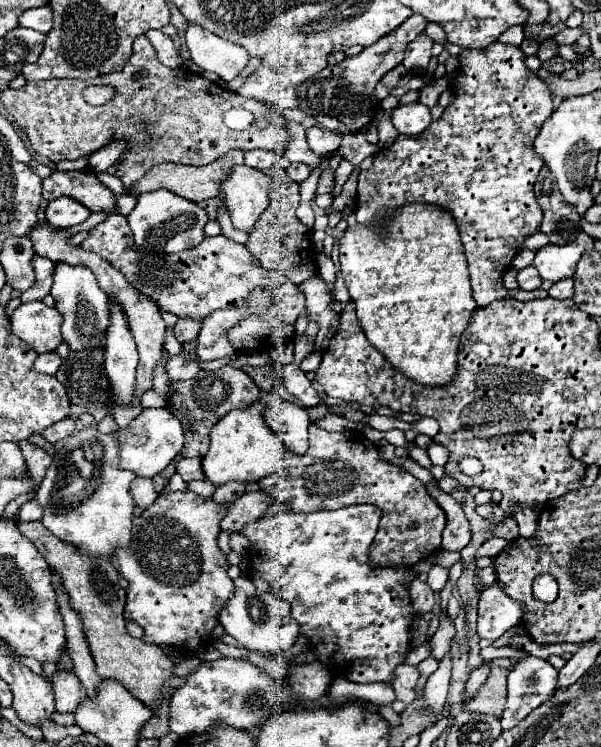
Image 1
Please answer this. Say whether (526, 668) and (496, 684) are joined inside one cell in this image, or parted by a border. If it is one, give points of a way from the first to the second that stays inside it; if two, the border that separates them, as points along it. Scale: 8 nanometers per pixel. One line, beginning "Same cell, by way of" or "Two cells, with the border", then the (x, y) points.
Two cells, with the border (501, 717), (507, 700), (507, 675), (510, 673), (511, 667), (513, 667), (514, 662)

